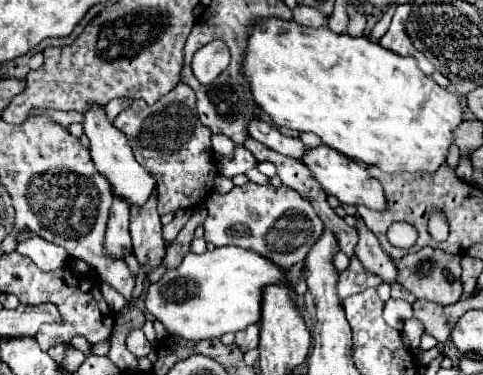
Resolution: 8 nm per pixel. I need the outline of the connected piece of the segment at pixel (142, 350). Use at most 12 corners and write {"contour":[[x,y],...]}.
{"contour":[[142,329],[130,331],[126,345],[136,357],[152,351]]}

